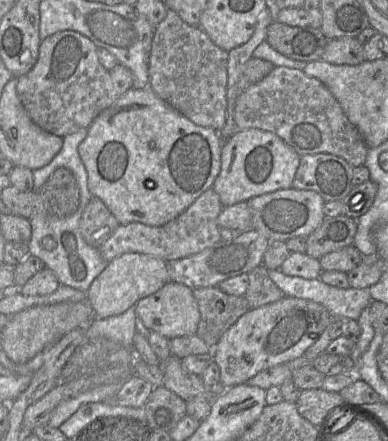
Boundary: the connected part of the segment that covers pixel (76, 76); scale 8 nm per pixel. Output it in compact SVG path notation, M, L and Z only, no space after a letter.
M76 31L57 32L41 41L36 64L27 74L17 78L16 87L21 103L40 128L60 137L88 129L105 109L118 100L120 95L109 71L99 62L97 49L89 38Z

